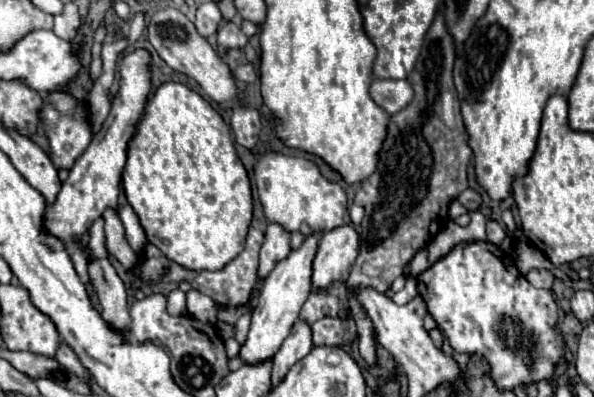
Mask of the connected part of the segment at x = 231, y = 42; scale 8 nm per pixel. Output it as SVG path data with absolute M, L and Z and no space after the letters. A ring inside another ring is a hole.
M232 21L224 23L218 29L218 45L222 45L222 47L228 47L228 49L238 47L238 49L242 49L246 43L248 43L248 37Z

